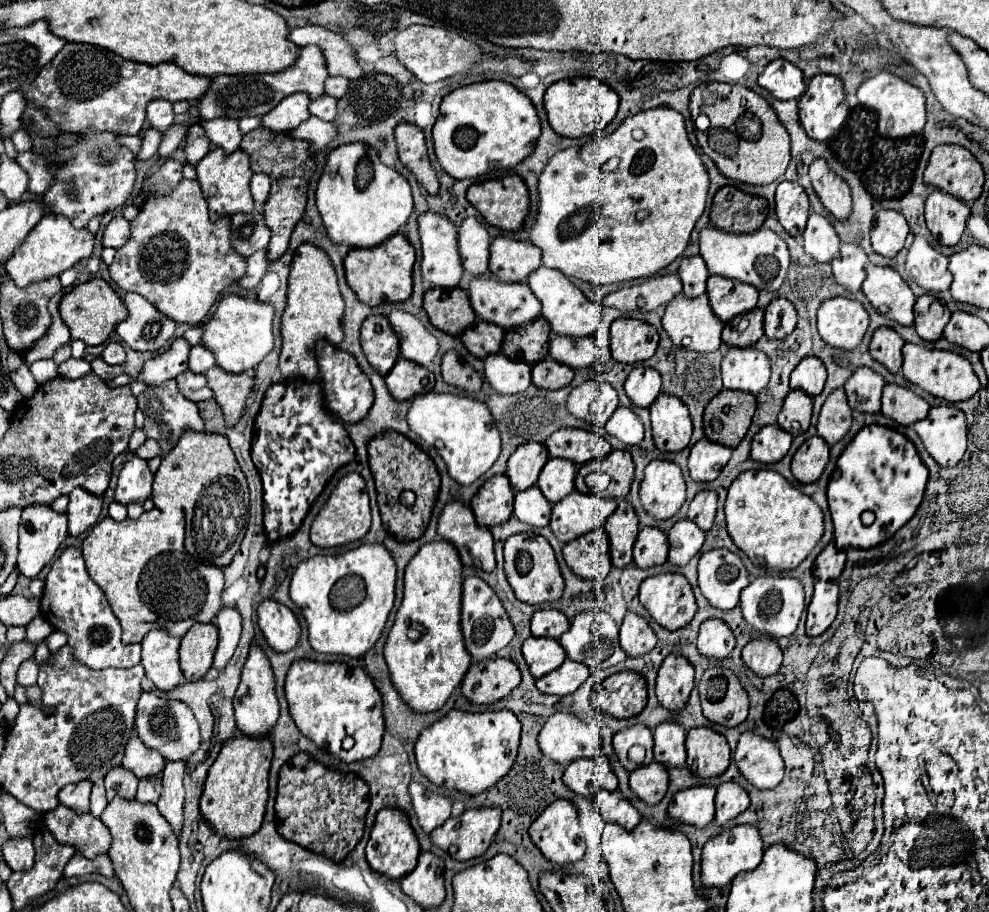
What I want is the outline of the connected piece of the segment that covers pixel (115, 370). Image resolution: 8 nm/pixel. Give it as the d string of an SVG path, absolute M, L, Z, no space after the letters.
M101 358L93 360L93 362L91 362L91 368L93 368L93 372L95 372L101 380L111 380L111 378L115 378L115 376L119 376L119 374L125 372L125 366L123 366L123 364L111 366L111 364L105 364L105 360L101 360Z

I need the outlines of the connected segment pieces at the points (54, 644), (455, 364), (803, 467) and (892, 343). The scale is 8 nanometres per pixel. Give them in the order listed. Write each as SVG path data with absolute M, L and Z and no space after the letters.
M55 630L55 632L51 632L51 634L45 638L45 644L49 646L51 652L57 652L59 648L63 648L63 646L67 644L67 636L65 636L63 632Z
M447 352L443 356L443 364L441 364L441 374L443 374L443 380L459 390L465 390L465 392L479 392L481 390L481 378L479 374L469 366L469 364L463 364L455 352Z
M813 436L801 444L791 462L791 472L801 484L813 484L829 462L829 446L823 438Z
M883 326L883 328L875 330L875 334L873 334L873 340L869 344L869 354L879 364L883 364L889 372L895 374L901 368L901 362L903 362L903 356L901 356L903 344L905 342L897 332Z

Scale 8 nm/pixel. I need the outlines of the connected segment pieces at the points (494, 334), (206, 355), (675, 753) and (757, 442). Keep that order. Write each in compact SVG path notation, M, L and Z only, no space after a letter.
M477 322L473 328L469 328L461 334L461 340L463 340L463 346L475 358L487 358L487 356L497 354L501 350L503 334L505 334L505 330L495 324Z
M203 344L191 346L191 352L189 352L189 370L205 374L213 364L215 364L215 356L213 356L213 352L209 348L205 348Z
M675 722L659 724L653 732L653 752L655 762L663 764L665 768L683 768L685 766L685 728Z
M777 424L765 426L753 438L751 460L763 462L763 464L775 464L787 454L787 450L791 446L791 440L793 440L793 436L789 436Z

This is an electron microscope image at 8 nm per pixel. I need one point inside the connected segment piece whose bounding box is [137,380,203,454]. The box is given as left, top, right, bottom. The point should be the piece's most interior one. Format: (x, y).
(167, 413)

